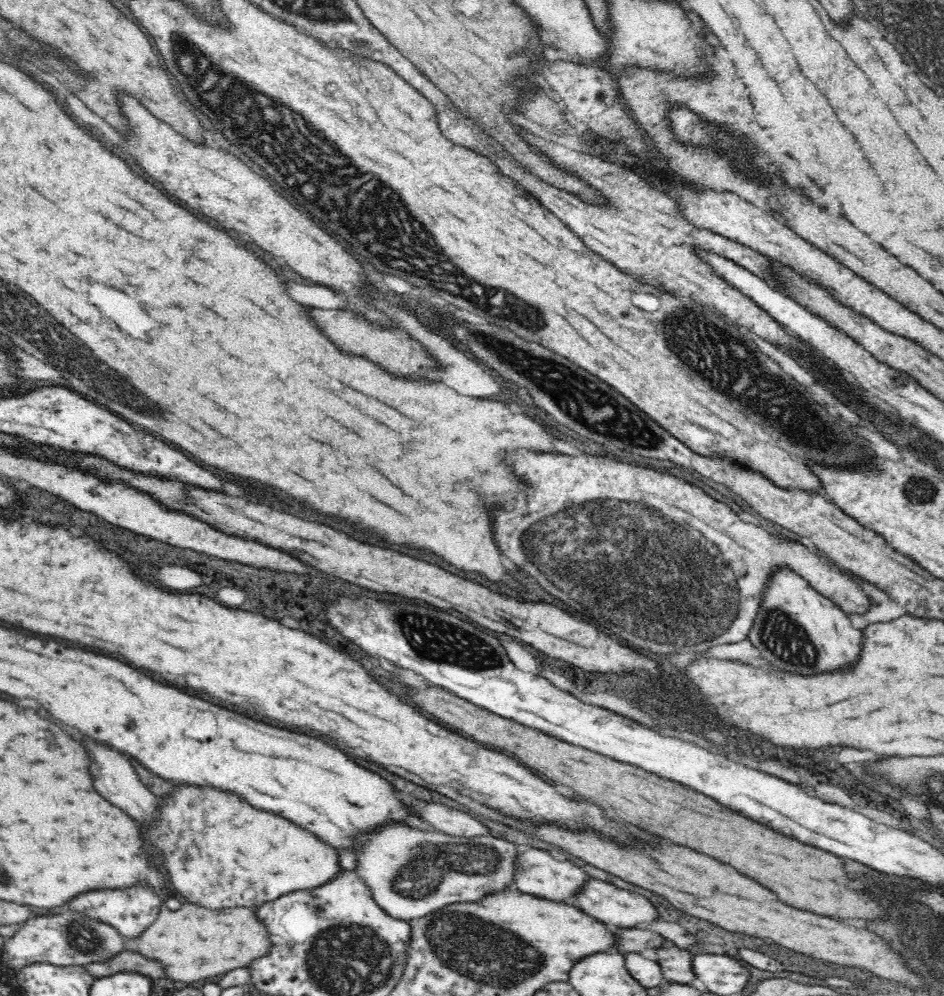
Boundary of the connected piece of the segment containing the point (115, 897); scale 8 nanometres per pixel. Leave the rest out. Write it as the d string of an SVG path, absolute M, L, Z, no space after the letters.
M140 882L136 886L122 888L122 890L90 890L86 894L80 894L78 898L72 898L64 905L67 906L66 912L72 911L94 918L96 921L114 927L123 937L135 938L156 920L163 904L162 899L156 895L151 886Z

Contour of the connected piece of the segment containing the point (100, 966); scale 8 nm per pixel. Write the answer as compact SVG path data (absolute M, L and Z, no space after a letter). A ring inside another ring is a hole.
M122 950L107 962L91 963L82 967L86 973L90 973L96 979L109 977L122 971L134 971L134 973L140 973L147 977L164 978L160 962L154 962L140 954L126 952L126 950Z

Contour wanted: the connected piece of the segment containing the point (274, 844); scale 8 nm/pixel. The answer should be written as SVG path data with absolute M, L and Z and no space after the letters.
M185 782L175 786L166 798L156 798L158 810L144 830L146 842L158 852L154 856L162 856L158 860L162 860L160 864L166 868L163 872L168 874L167 880L180 896L186 898L186 902L210 910L236 906L252 909L296 890L318 888L340 872L337 849L302 830L302 827L294 826L294 822L258 810L244 798L238 798L238 794L210 790L208 786L188 786Z

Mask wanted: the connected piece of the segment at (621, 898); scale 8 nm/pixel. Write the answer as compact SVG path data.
M588 880L586 886L572 898L570 904L578 906L582 912L606 924L614 924L619 928L630 928L656 920L656 908L644 896L636 896L628 890L620 890L602 880Z

